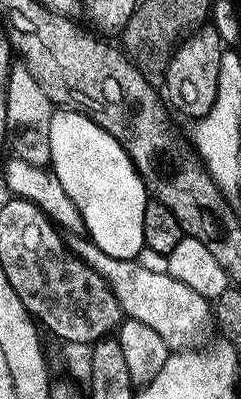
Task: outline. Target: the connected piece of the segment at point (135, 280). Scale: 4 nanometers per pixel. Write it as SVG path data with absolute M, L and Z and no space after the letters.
M74 237L69 240L70 249L75 255L85 261L106 284L112 289L116 301L120 301L122 313L126 319L135 319L143 325L149 325L154 332L160 333L164 345L168 345L171 353L192 351L206 335L206 330L212 327L211 300L200 297L188 285L176 281L165 270L153 271L145 267L138 259L120 261L116 257L108 257L95 243L86 237Z

